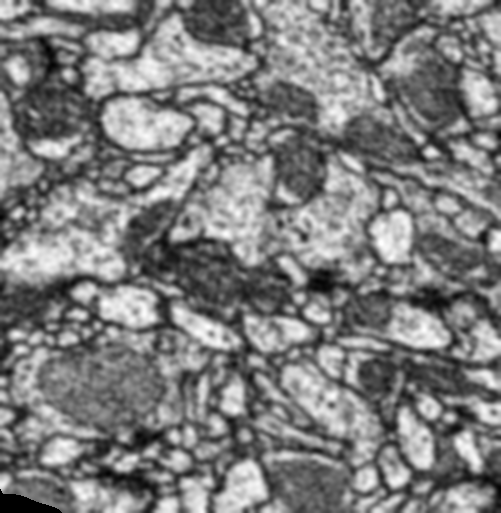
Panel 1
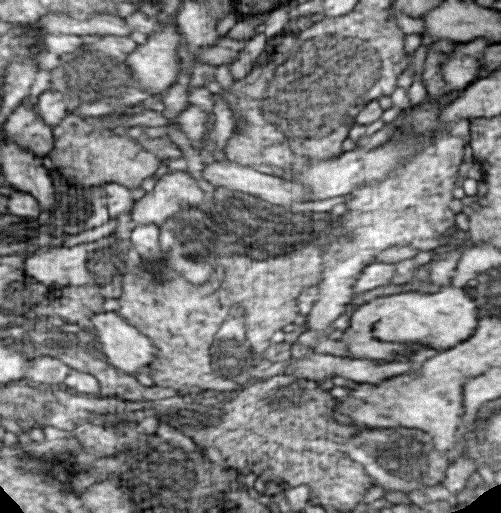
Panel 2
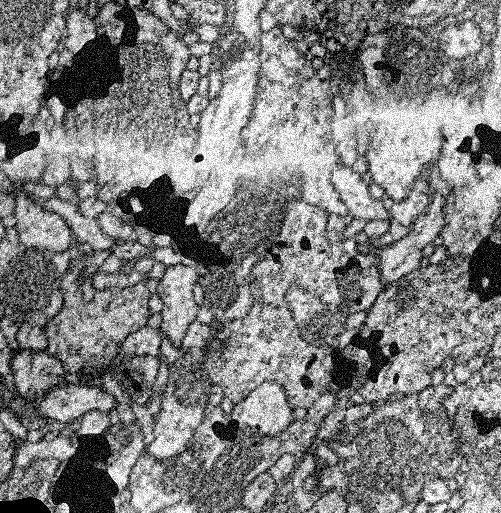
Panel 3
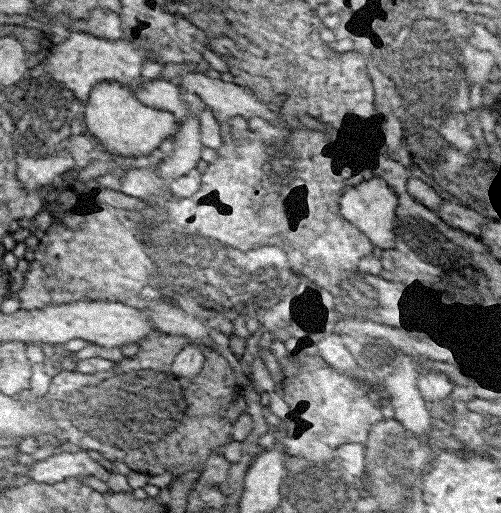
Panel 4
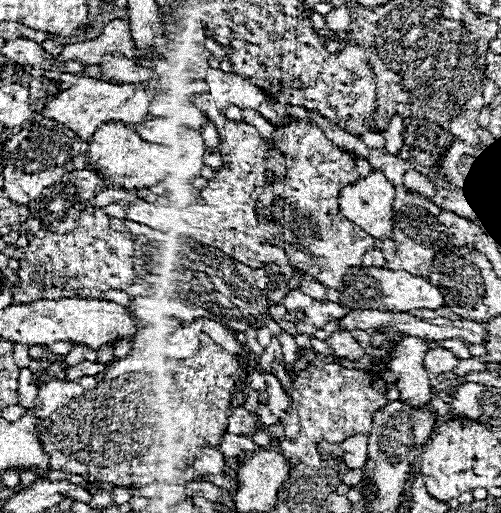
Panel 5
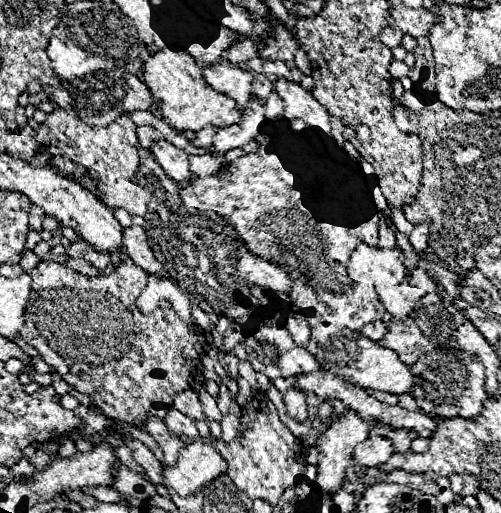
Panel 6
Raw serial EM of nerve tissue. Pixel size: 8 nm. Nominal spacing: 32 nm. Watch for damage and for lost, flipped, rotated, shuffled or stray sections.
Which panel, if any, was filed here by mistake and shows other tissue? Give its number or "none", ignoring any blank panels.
none

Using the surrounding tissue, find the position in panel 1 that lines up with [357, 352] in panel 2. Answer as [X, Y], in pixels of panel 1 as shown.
[215, 111]

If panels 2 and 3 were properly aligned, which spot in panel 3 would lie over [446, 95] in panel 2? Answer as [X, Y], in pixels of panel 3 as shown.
[226, 11]

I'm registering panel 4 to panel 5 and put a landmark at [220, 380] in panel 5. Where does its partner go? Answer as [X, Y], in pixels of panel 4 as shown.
[224, 391]

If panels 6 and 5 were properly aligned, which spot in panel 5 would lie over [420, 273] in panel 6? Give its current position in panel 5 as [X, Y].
[408, 177]

